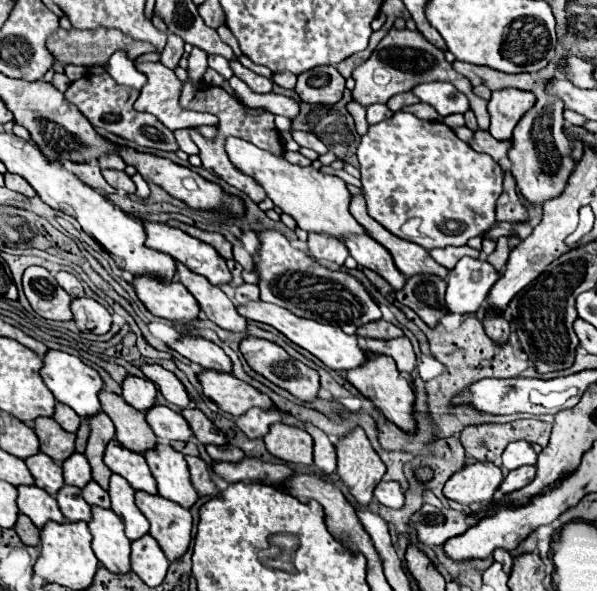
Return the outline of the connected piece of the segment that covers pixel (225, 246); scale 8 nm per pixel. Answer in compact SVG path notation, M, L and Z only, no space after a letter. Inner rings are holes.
M175 219L169 220L167 224L169 224L171 228L179 228L179 230L187 232L187 234L191 234L191 236L195 236L195 238L199 238L199 240L211 244L225 260L233 258L233 254L231 254L231 244L229 244L221 234L217 234L217 232L205 232L205 230L199 230L199 228L195 228L195 226L183 224L183 222L179 222L179 220Z

